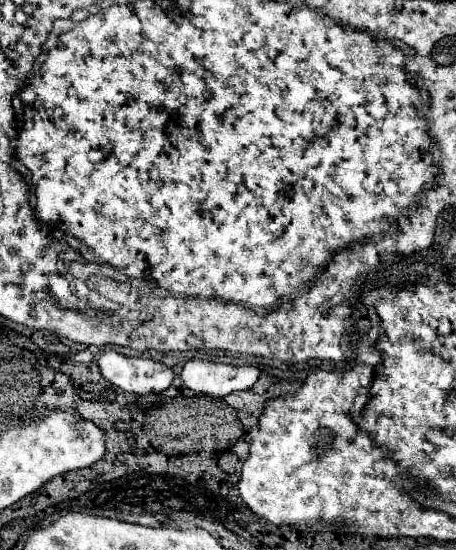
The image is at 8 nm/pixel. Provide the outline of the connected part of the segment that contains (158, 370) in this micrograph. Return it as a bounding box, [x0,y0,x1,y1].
[98,350,174,396]

